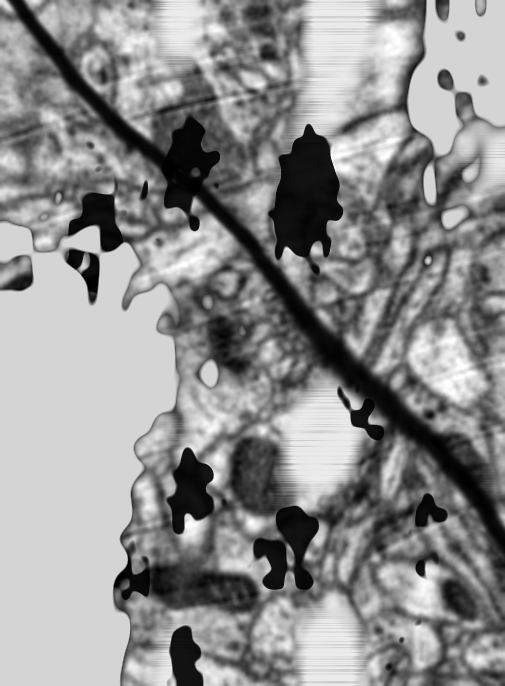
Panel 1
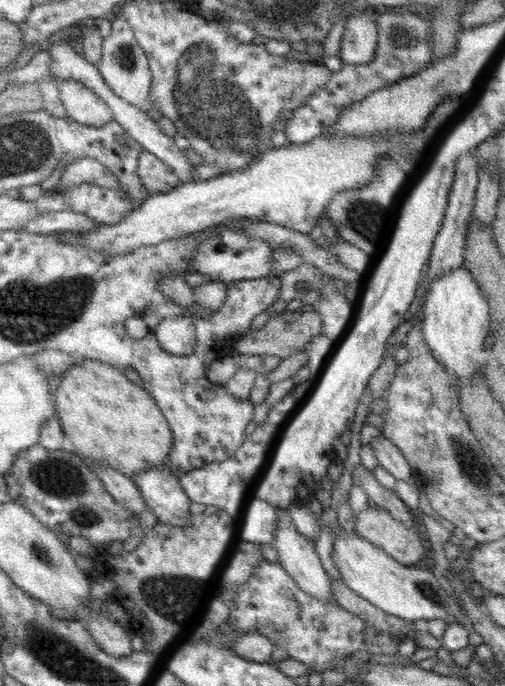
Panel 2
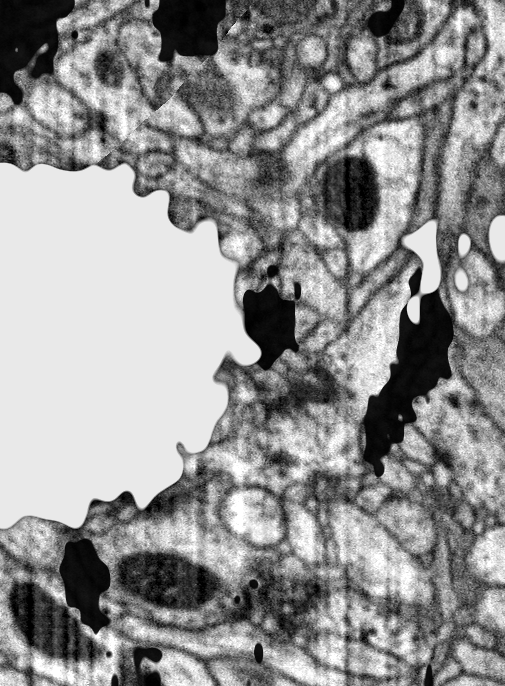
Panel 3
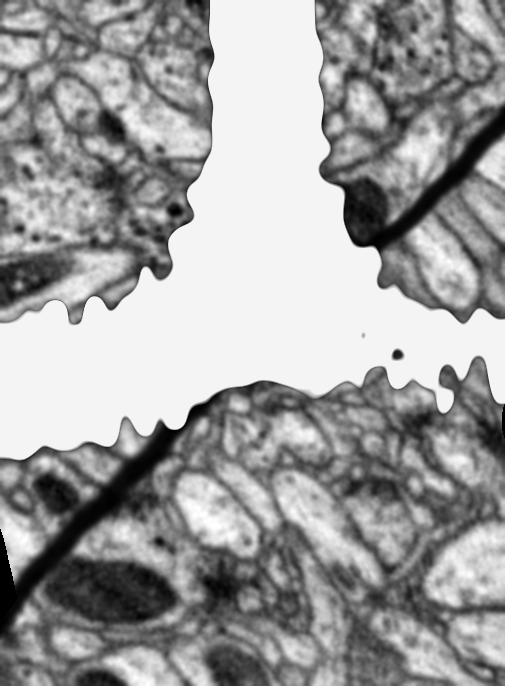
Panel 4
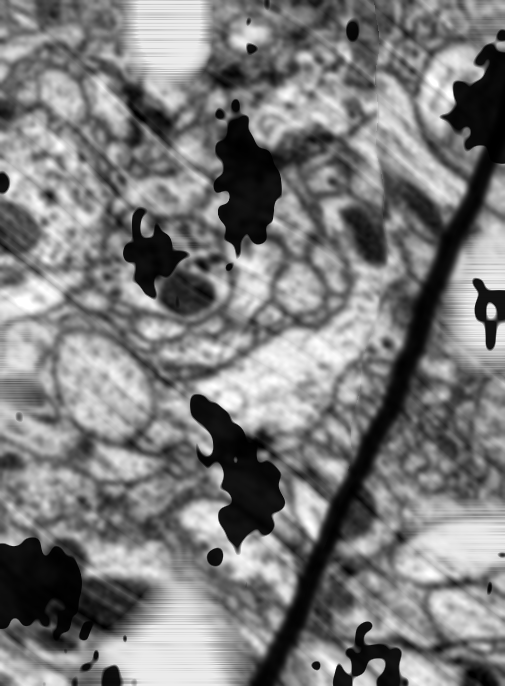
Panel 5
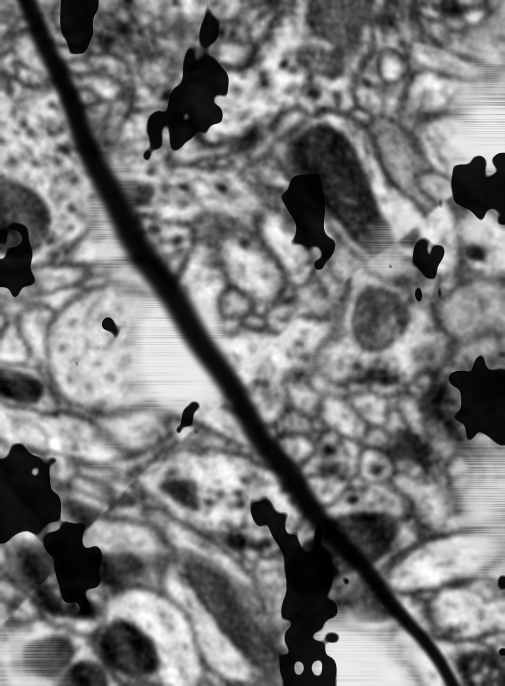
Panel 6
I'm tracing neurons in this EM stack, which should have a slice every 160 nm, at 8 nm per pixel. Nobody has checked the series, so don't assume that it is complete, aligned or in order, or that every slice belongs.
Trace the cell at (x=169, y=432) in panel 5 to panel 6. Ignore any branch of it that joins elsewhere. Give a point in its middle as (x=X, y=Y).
(x=141, y=428)

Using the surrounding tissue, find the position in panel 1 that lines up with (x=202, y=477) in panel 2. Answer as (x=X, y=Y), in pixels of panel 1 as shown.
(x=209, y=452)

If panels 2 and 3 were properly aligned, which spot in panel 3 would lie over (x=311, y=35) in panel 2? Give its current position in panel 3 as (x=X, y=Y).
(x=310, y=35)

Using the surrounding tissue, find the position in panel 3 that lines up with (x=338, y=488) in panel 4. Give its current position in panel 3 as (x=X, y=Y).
(x=366, y=492)

